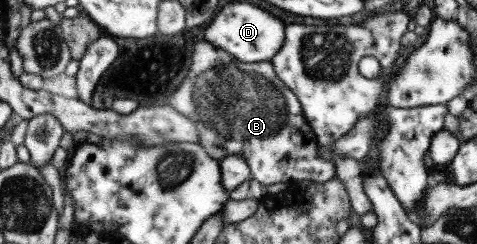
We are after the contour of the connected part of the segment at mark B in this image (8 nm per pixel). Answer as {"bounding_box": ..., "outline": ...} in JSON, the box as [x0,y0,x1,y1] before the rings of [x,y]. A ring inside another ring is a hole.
{"bounding_box":[167,40,336,185],"outline":[[[201,40],[193,46],[188,73],[169,96],[167,104],[195,123],[198,136],[196,143],[201,145],[211,158],[220,161],[229,155],[242,156],[250,168],[250,178],[261,185],[301,180],[325,183],[336,178],[334,164],[322,157],[314,132],[302,115],[299,101],[277,78],[269,61],[241,63],[227,52],[213,48],[209,42]]]}

